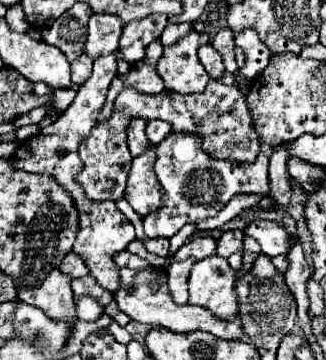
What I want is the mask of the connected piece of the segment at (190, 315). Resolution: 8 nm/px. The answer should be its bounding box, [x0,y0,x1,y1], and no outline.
[114,269,244,339]

